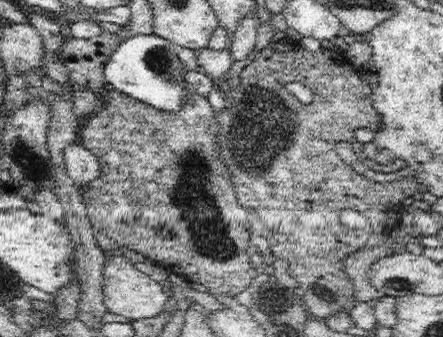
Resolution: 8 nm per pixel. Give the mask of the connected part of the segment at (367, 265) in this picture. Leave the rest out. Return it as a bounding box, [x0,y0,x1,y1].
[344,242,393,303]

